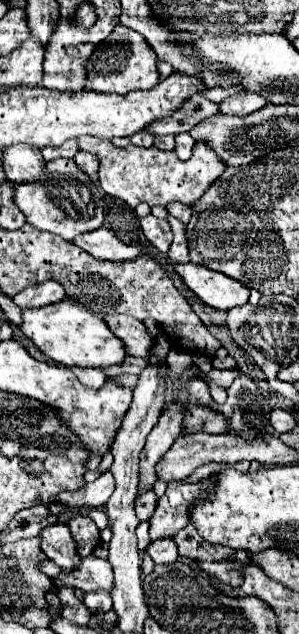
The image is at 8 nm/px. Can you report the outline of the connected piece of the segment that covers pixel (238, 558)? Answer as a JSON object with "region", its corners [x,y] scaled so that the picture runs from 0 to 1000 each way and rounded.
{"region":[[[783,869],[776,882],[756,882],[756,885],[716,885],[716,888],[696,888],[696,885],[662,885],[669,897],[689,901],[696,907],[736,913],[749,923],[769,923],[769,926],[803,926],[816,910],[809,910],[809,897],[823,891],[843,891],[843,882],[823,869]]]}

